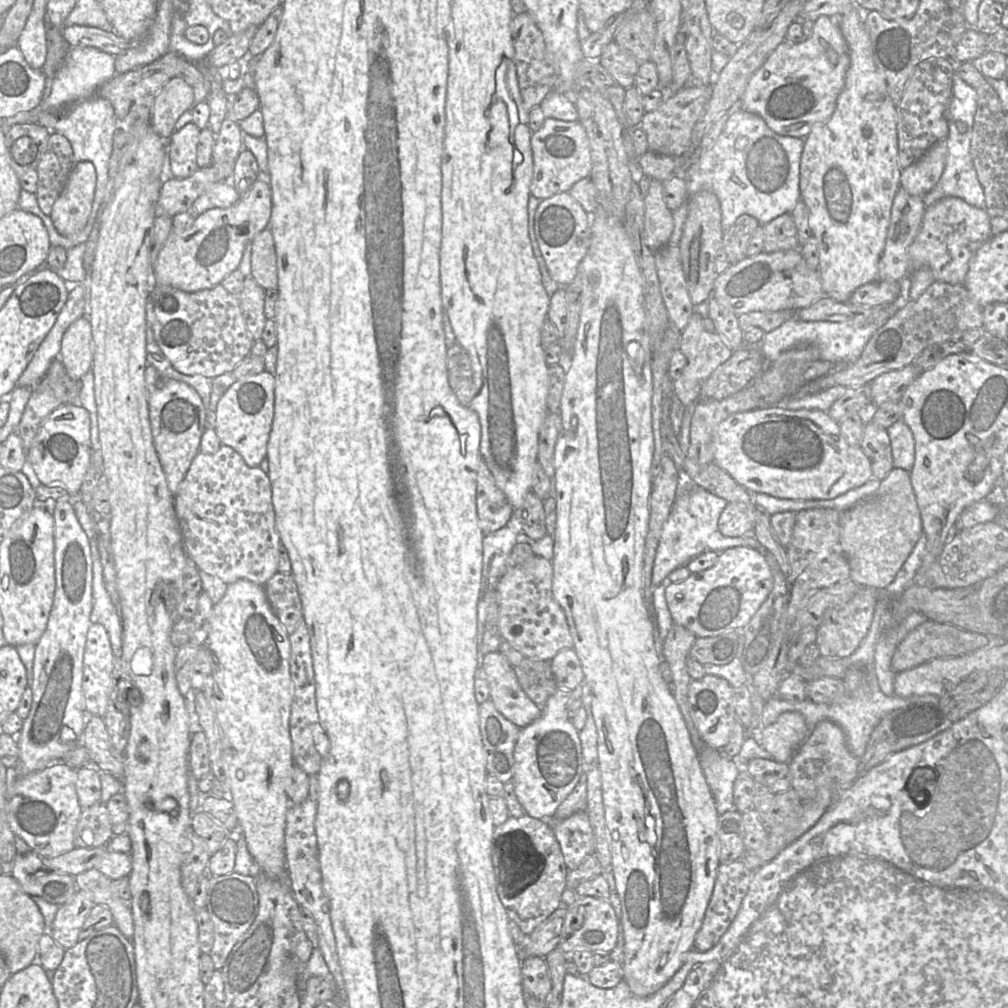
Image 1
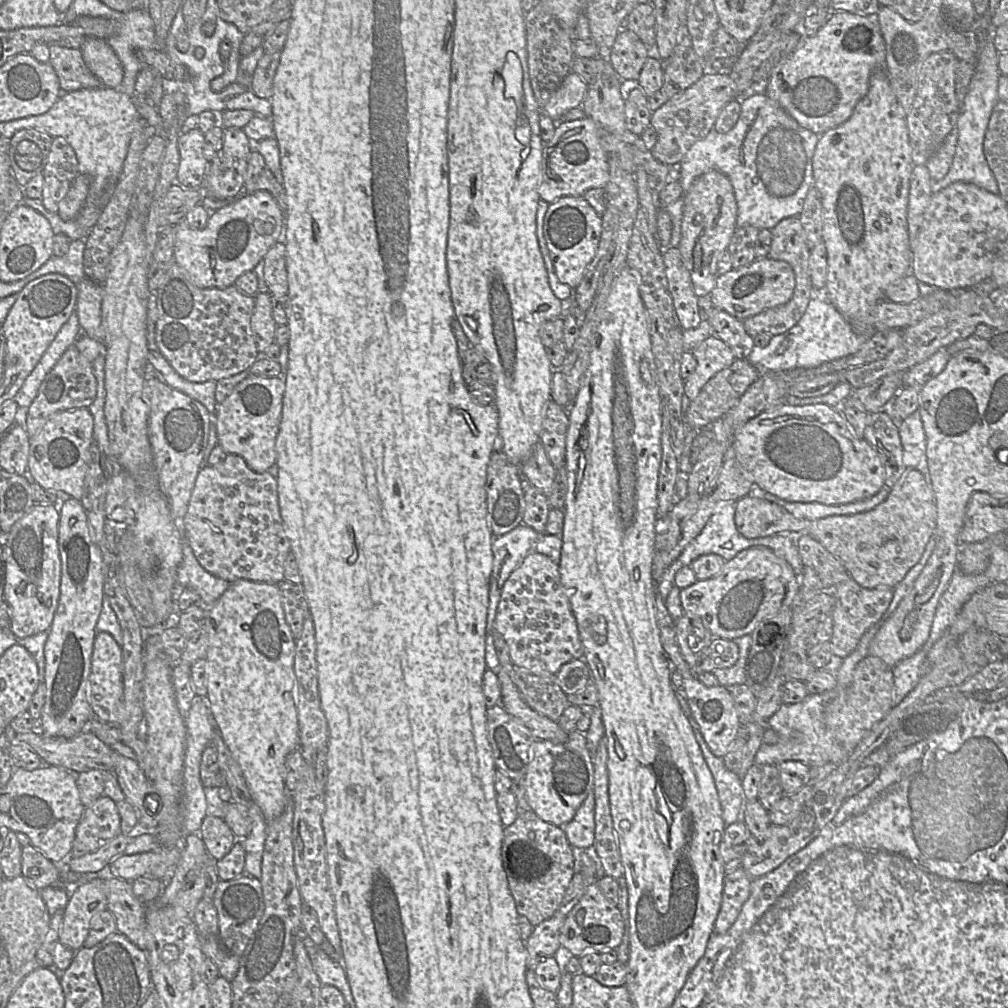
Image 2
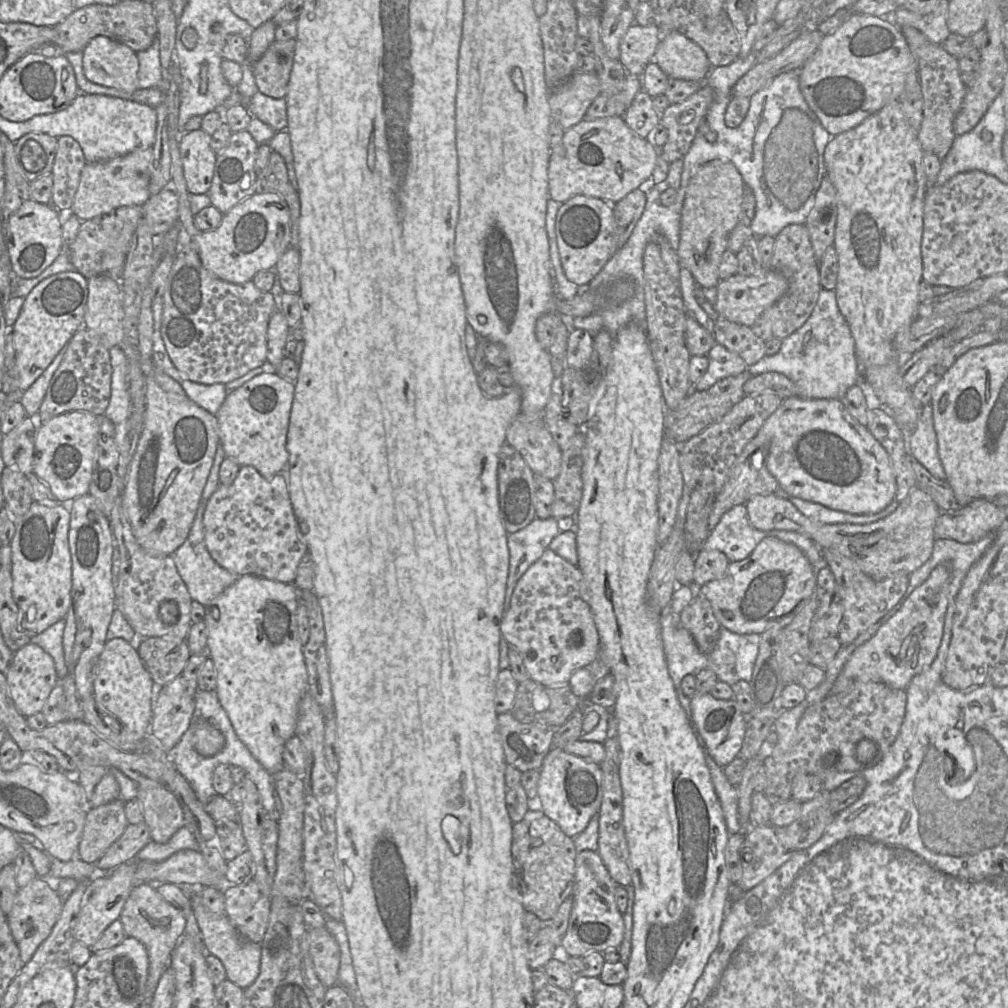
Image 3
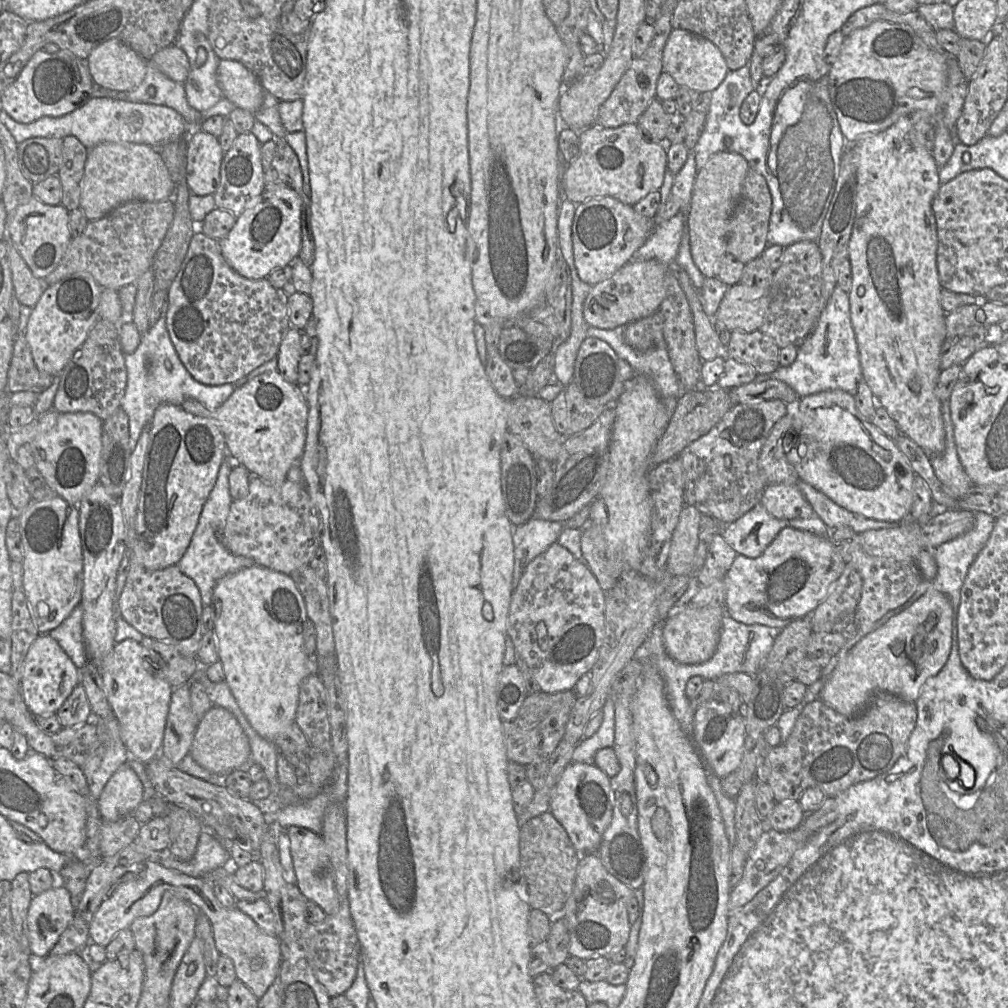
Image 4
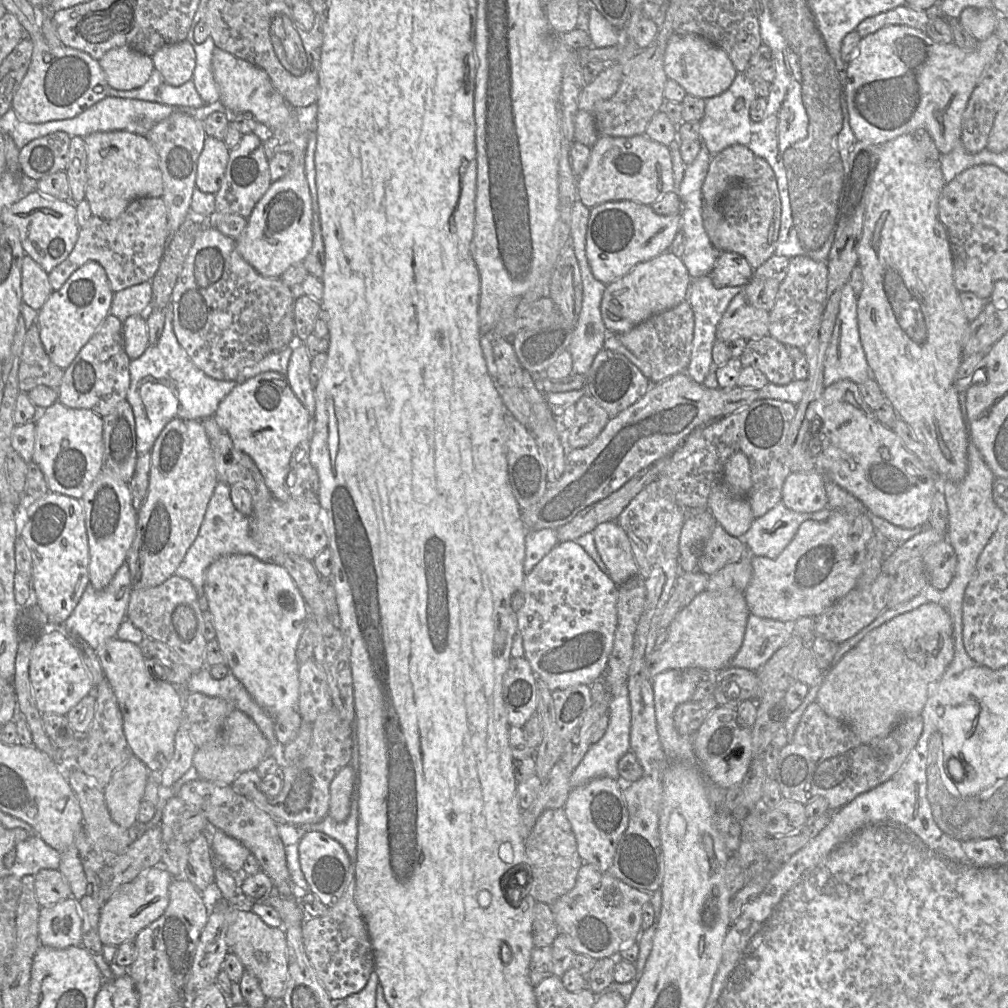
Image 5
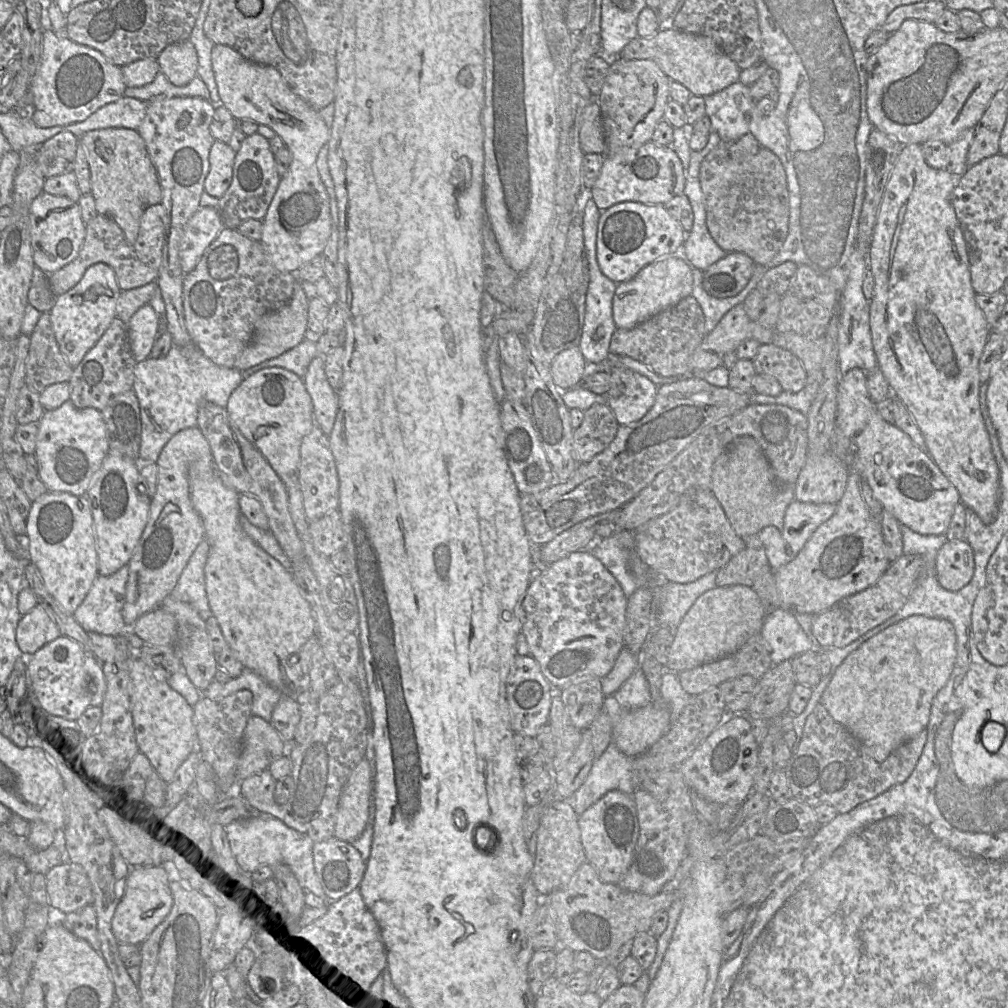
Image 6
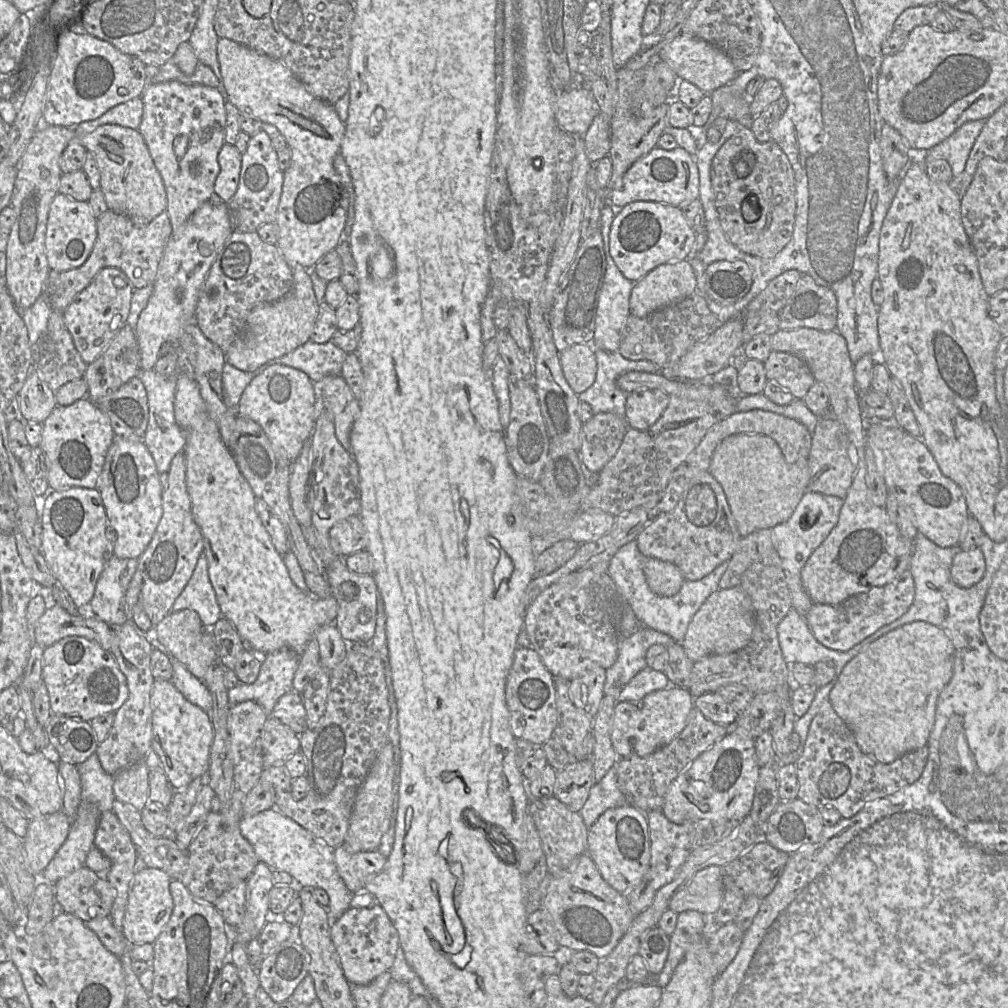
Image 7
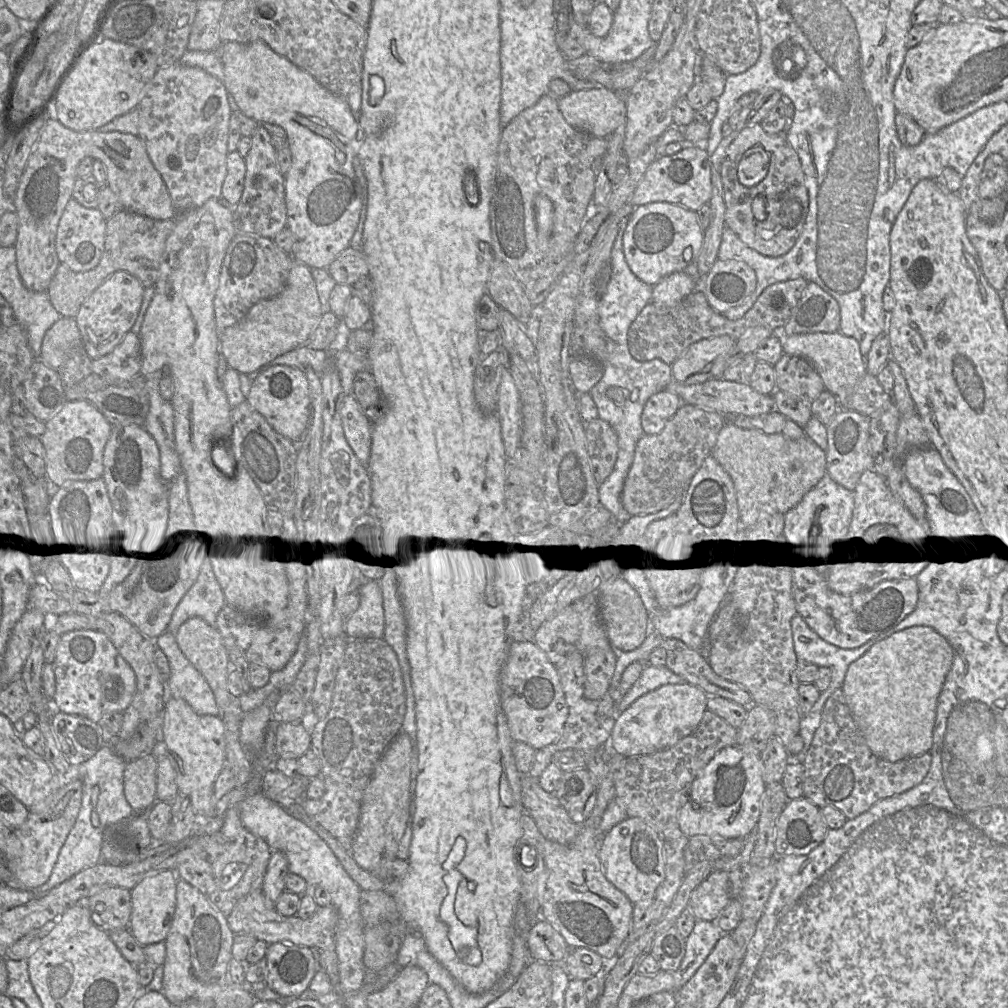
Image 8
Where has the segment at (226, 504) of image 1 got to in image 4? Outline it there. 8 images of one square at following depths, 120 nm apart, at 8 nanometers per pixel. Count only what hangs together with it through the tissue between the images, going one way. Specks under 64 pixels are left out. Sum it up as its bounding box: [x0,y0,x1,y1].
[220,476,320,575]

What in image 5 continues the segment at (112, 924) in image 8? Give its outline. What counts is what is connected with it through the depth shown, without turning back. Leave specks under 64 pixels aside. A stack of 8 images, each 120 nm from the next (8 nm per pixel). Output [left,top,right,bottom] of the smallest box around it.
[34,869,73,907]

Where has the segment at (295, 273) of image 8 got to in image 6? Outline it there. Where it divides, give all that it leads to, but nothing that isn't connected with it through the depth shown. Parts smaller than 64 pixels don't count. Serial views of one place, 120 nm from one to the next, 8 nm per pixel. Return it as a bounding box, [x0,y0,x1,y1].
[234,279,309,371]

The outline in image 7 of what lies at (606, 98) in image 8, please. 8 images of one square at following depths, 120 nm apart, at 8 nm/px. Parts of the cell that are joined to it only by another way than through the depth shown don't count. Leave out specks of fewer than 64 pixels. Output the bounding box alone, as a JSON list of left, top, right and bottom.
[554,86,599,138]

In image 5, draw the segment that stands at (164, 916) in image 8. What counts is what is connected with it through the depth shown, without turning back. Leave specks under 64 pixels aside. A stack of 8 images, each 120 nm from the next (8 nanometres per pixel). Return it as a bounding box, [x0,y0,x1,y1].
[98,866,173,947]

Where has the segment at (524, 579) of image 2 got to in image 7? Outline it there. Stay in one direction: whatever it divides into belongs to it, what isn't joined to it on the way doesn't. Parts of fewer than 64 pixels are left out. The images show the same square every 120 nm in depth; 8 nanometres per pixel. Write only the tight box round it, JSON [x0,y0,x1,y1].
[523,569,622,681]

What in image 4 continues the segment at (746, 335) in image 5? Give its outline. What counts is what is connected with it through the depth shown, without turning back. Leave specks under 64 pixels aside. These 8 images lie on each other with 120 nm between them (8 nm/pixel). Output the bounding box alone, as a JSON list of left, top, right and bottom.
[714,286,770,331]

